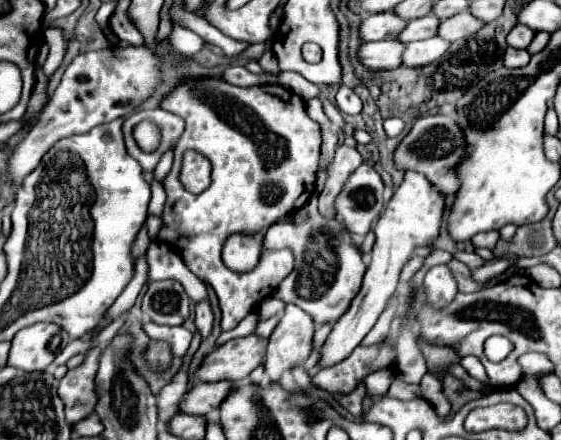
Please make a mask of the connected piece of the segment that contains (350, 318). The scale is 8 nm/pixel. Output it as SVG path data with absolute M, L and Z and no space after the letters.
M406 170L402 184L394 190L394 196L388 200L384 212L380 214L374 226L376 242L370 254L372 258L364 274L362 288L356 294L354 302L350 304L350 310L332 326L332 332L328 334L326 342L320 348L320 360L318 360L320 368L330 368L346 360L352 354L352 350L364 340L364 336L372 330L378 316L386 308L388 300L396 292L400 272L404 264L412 258L414 250L420 246L430 246L438 238L444 220L444 210L446 210L446 194L442 194L432 182L428 182L424 174Z

